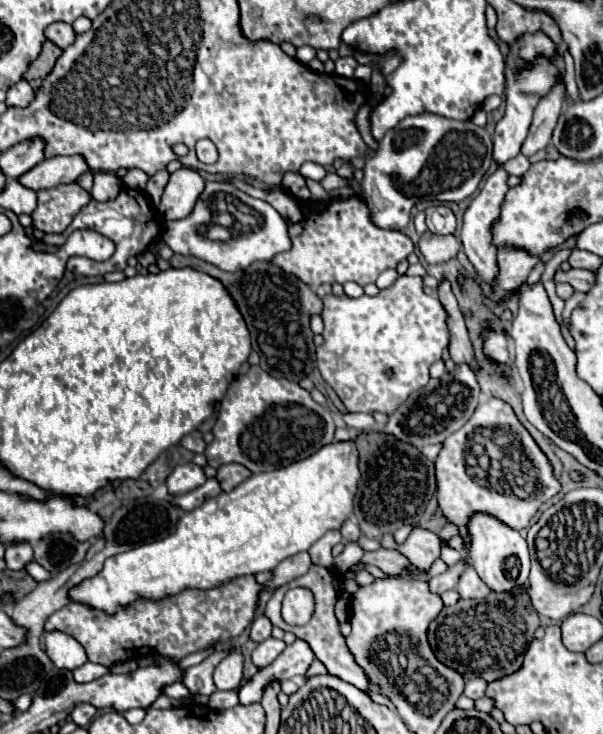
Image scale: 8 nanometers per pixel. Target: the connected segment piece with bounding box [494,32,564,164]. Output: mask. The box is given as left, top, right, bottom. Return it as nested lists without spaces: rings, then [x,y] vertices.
[[[522,34],[516,42],[510,44],[506,56],[506,112],[496,124],[494,132],[494,160],[498,164],[508,162],[510,158],[520,154],[520,146],[528,134],[534,108],[540,98],[544,98],[560,80],[562,80],[562,52],[546,34]]]

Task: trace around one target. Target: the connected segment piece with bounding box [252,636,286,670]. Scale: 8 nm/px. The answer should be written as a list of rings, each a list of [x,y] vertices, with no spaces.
[[[271,636],[256,646],[256,650],[252,652],[252,664],[262,670],[264,666],[272,664],[284,648],[286,648],[286,644],[283,640]]]

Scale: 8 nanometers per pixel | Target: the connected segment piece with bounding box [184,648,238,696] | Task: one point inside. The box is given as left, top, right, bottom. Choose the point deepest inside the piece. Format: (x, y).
(198, 679)

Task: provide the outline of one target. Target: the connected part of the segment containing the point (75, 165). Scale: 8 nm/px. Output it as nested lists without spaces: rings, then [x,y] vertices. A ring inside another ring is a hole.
[[[80,154],[56,156],[36,164],[32,170],[22,174],[18,182],[30,190],[42,190],[42,188],[54,188],[58,184],[76,182],[84,172],[88,172],[84,156]]]

